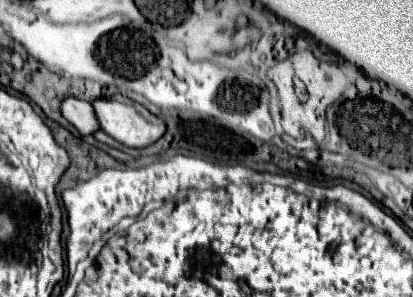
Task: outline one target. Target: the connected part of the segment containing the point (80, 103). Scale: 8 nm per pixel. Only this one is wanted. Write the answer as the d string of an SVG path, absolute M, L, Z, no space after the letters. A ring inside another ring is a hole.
M67 98L61 104L61 112L83 136L93 136L95 132L101 130L93 106L89 102L85 102L85 100Z

